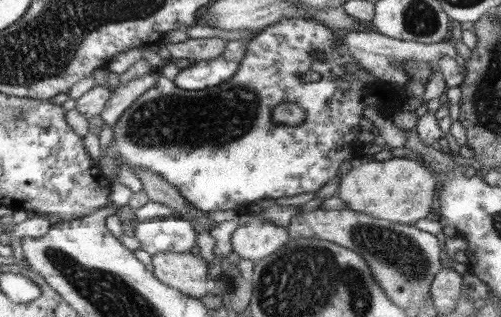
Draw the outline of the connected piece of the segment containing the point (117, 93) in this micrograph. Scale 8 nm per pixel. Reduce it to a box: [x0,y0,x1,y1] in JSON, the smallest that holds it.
[100,72,157,129]

